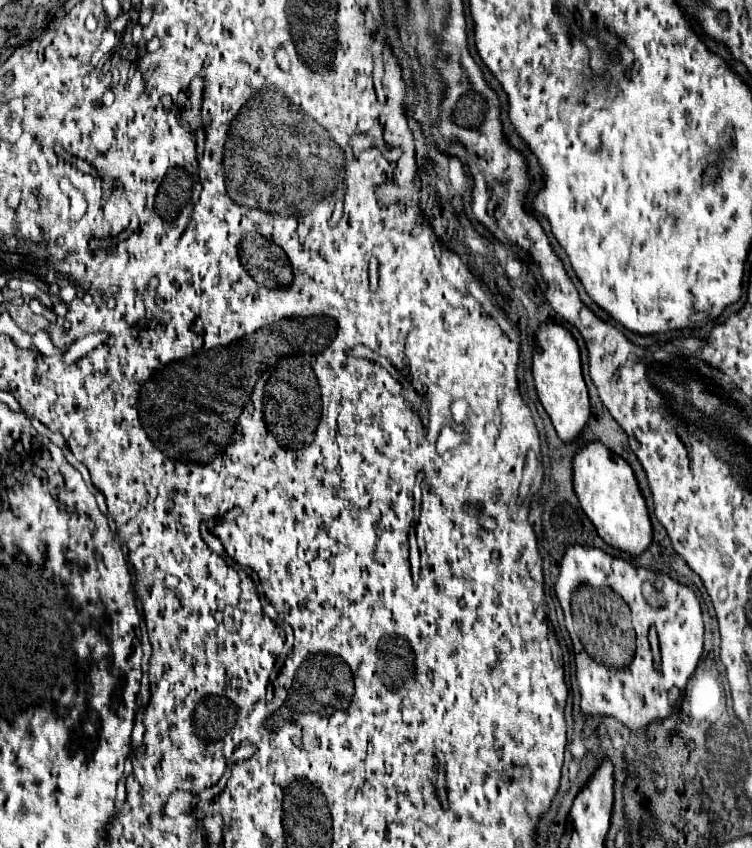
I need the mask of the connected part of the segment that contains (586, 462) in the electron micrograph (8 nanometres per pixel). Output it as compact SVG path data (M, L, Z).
M590 441L580 447L572 457L572 483L580 507L594 523L598 535L612 547L640 555L652 541L652 525L646 501L638 489L630 465L600 441Z

